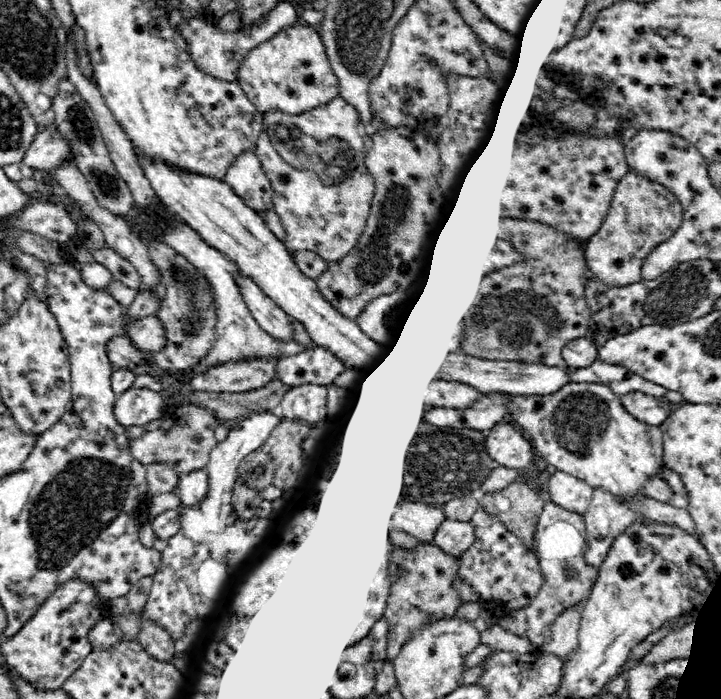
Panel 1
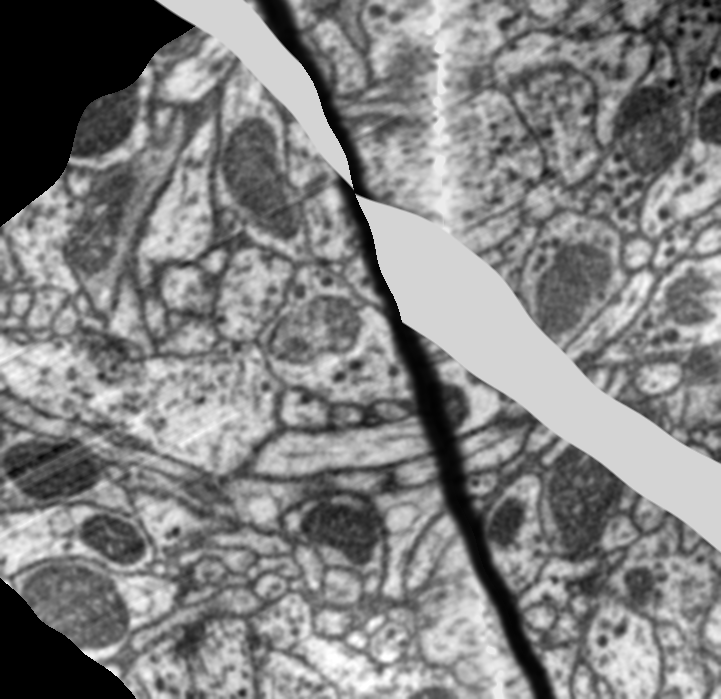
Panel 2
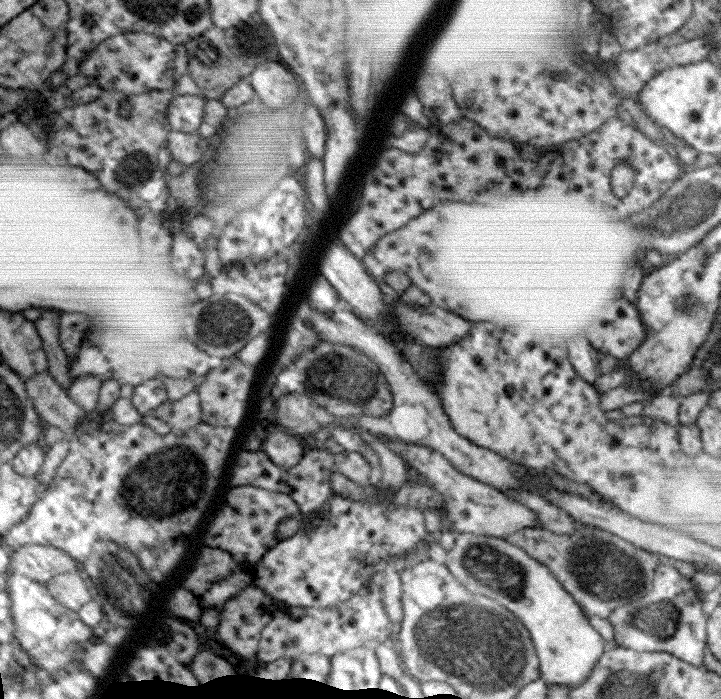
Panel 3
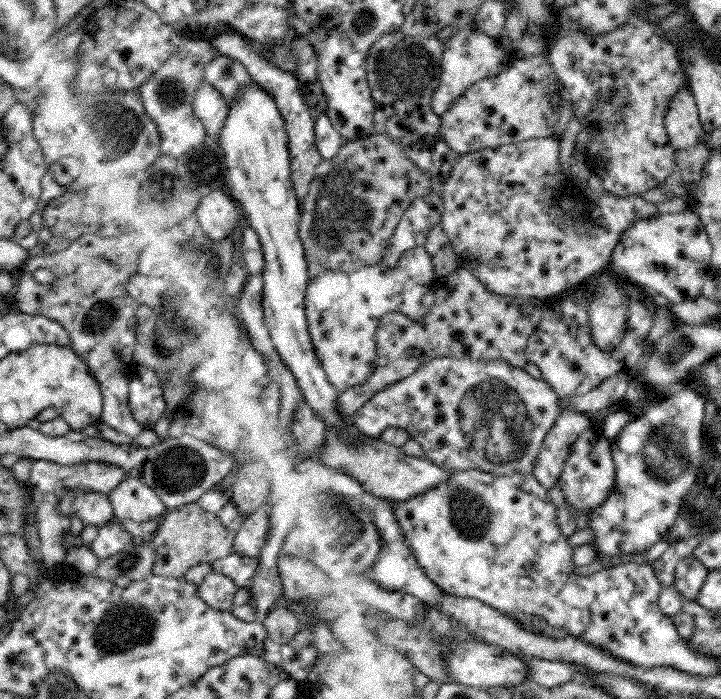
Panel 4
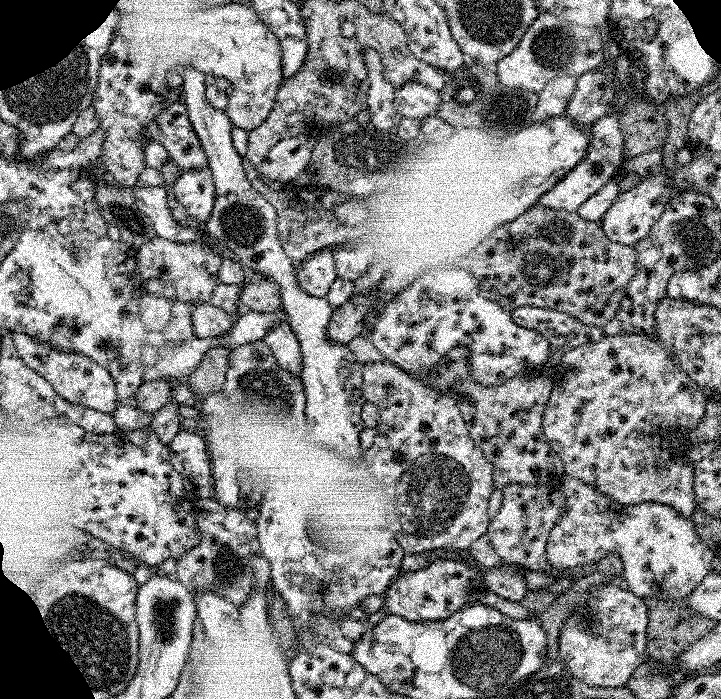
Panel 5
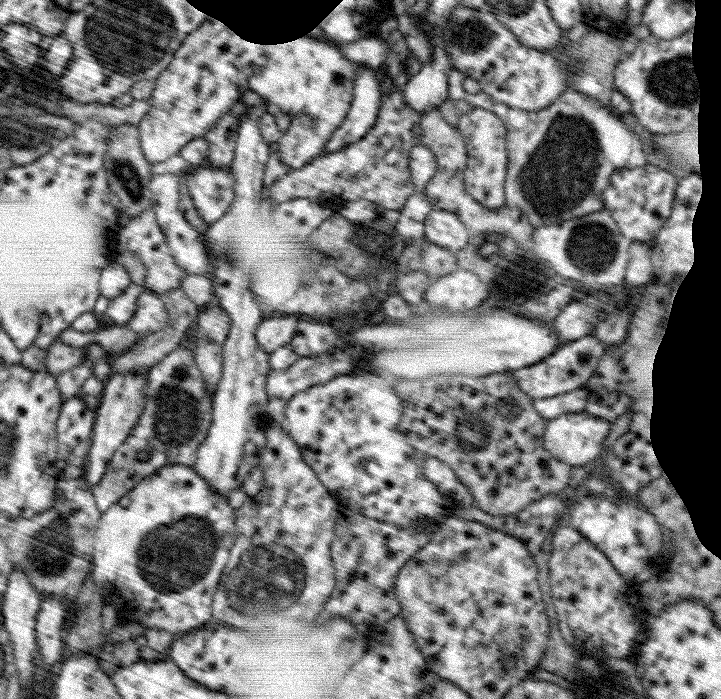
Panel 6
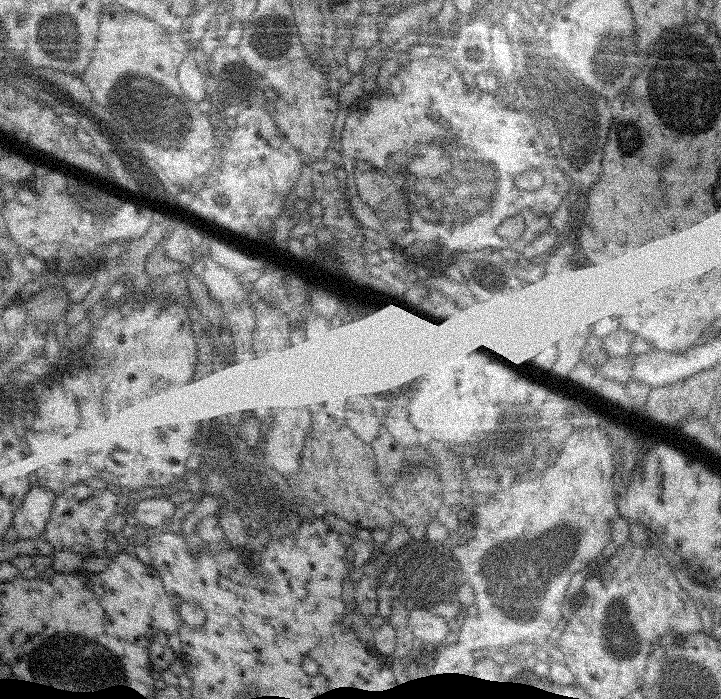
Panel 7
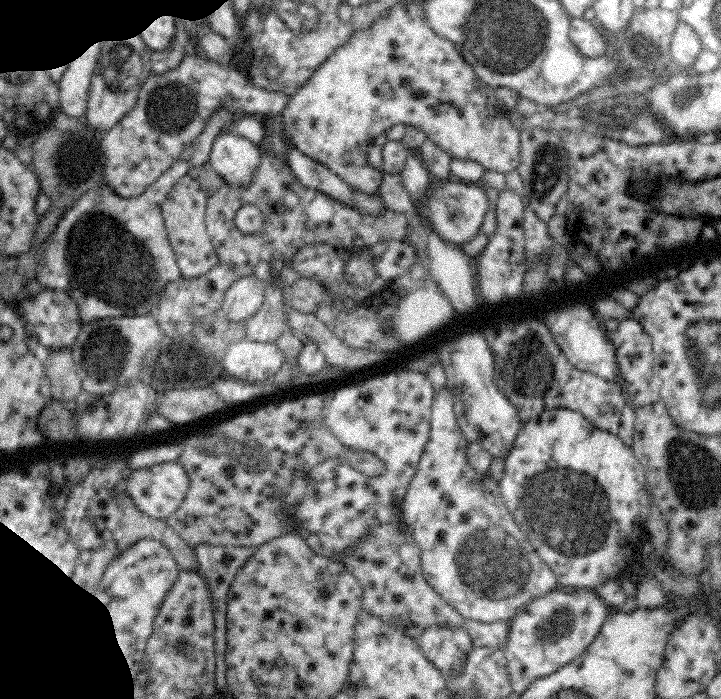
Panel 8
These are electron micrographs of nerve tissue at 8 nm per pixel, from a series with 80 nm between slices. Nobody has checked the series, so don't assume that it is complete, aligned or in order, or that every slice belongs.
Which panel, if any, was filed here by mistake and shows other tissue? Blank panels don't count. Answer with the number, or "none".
7

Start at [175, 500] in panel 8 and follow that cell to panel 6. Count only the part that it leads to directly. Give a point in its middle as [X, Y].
[574, 438]

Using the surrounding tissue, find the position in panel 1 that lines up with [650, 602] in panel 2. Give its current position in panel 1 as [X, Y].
[395, 589]

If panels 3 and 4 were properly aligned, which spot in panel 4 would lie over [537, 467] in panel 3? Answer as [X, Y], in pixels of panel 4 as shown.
[516, 618]

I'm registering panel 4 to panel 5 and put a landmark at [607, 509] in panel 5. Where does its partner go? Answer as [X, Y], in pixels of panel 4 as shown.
[599, 277]

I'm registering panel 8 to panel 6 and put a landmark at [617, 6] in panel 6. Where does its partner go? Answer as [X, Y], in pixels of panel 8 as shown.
[22, 112]

